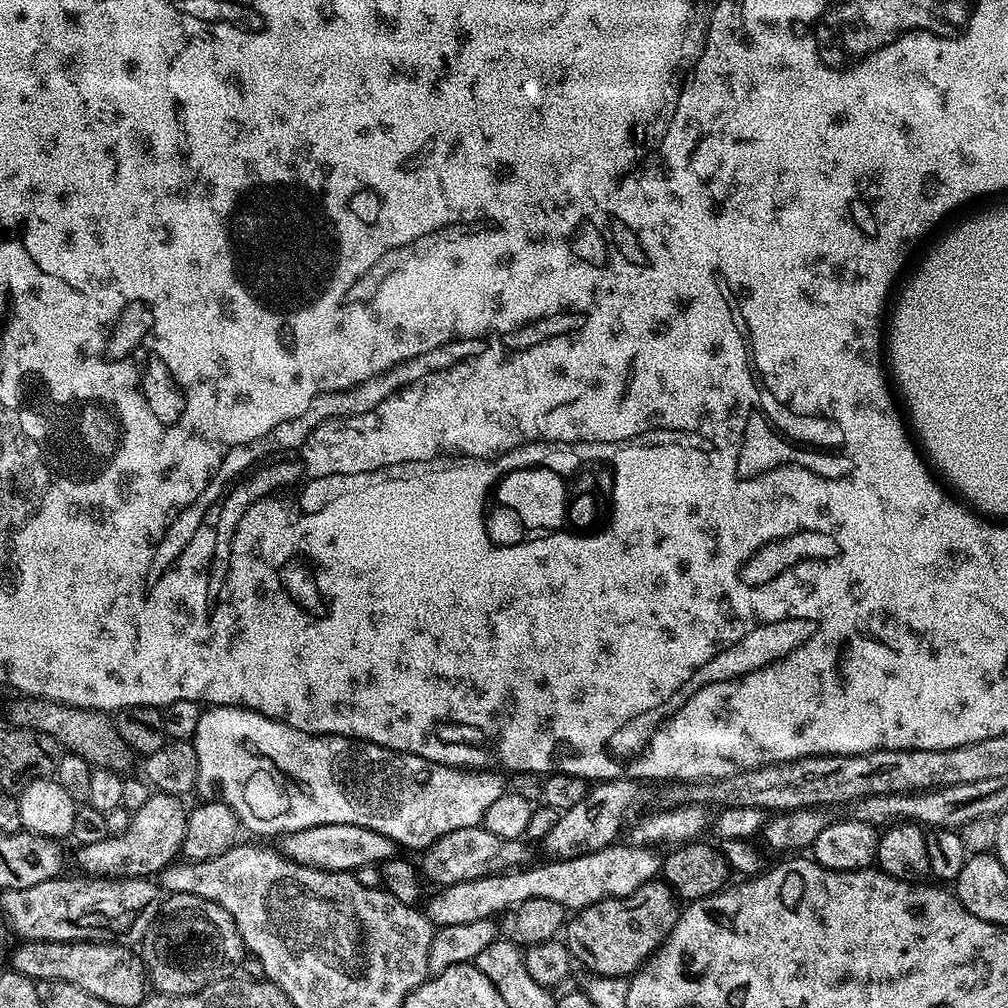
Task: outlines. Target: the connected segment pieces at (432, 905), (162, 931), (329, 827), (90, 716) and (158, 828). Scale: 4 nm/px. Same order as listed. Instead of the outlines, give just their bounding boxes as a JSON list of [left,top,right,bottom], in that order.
[[426,842,662,927],[138,894,246,996],[282,824,398,872],[11,698,134,770],[75,791,188,878]]

